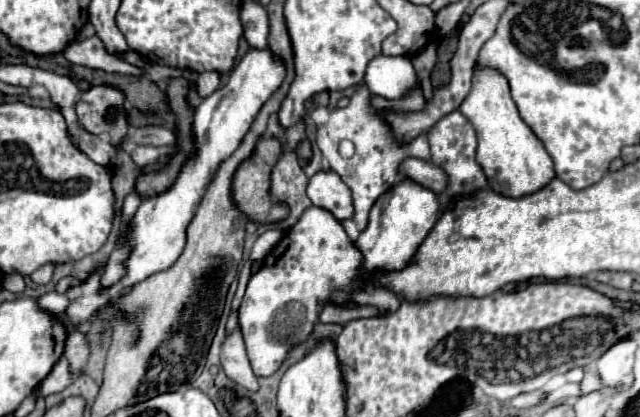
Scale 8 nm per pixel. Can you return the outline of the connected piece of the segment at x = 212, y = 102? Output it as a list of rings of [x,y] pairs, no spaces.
[[[250,48],[248,54],[240,60],[240,64],[232,70],[228,82],[224,86],[220,86],[214,94],[204,98],[204,102],[196,108],[196,116],[194,116],[194,134],[196,134],[196,142],[198,142],[198,154],[194,156],[194,160],[186,162],[176,184],[170,190],[144,200],[138,206],[138,210],[130,222],[130,230],[126,234],[126,246],[130,250],[128,258],[124,260],[126,274],[116,284],[104,288],[100,282],[104,266],[98,266],[86,280],[68,288],[66,296],[68,296],[70,304],[66,308],[66,314],[74,324],[88,320],[92,316],[92,312],[96,312],[98,308],[108,304],[124,288],[130,288],[130,286],[146,280],[150,274],[170,268],[178,260],[178,256],[184,248],[184,242],[186,242],[186,226],[190,224],[190,220],[194,216],[194,204],[200,202],[202,192],[208,186],[212,172],[218,168],[218,164],[222,160],[226,160],[240,146],[240,142],[248,134],[248,130],[250,130],[256,114],[264,106],[264,102],[282,84],[284,74],[286,72],[282,70],[282,62],[278,62],[278,58],[274,58],[274,54],[270,54],[268,48],[264,48],[264,50]]]

